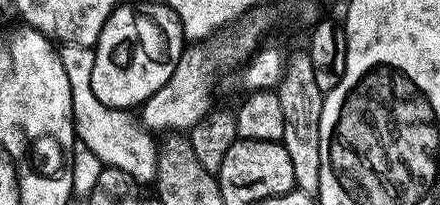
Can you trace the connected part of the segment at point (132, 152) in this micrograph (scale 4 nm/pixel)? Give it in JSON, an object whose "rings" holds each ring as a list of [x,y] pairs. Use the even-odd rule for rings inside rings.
{"rings":[[[71,47],[62,54],[65,75],[69,75],[72,119],[75,121],[75,135],[78,141],[89,147],[104,166],[125,171],[140,183],[154,182],[159,163],[160,146],[150,132],[144,131],[137,122],[134,112],[125,109],[111,109],[98,101],[90,86],[90,72],[93,71],[94,55],[90,48]]]}

